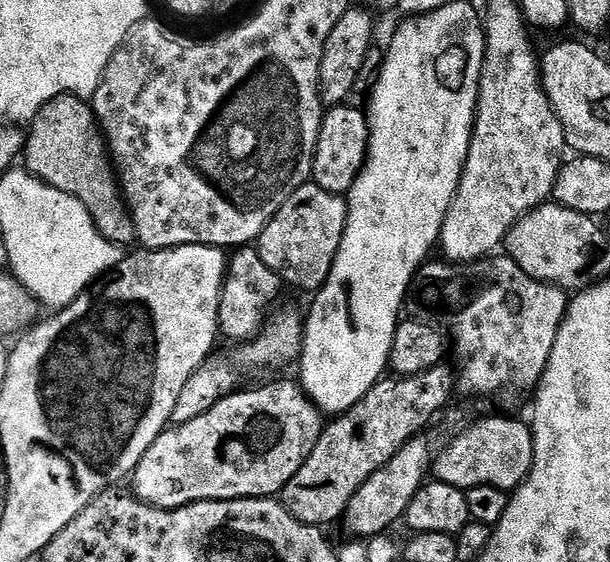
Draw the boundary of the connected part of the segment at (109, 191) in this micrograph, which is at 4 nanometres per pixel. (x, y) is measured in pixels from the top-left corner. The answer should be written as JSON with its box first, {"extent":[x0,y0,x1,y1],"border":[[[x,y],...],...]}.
{"extent":[25,94,136,246],"border":[[[70,94],[58,96],[35,115],[25,136],[26,160],[26,171],[32,176],[77,198],[106,240],[120,246],[136,243],[135,223],[121,195],[107,142],[95,119],[95,109],[86,99]]]}

